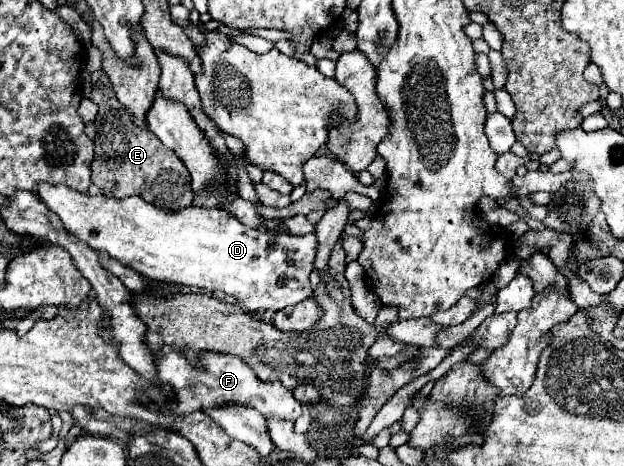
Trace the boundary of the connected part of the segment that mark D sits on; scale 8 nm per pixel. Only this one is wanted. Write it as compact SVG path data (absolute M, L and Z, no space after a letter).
M38 183L36 195L80 241L108 253L148 279L198 287L208 293L222 291L232 295L246 313L258 309L280 311L312 295L308 281L316 255L316 237L312 233L274 235L254 231L222 209L190 205L182 211L166 211L136 195L126 199L92 197L68 185Z

